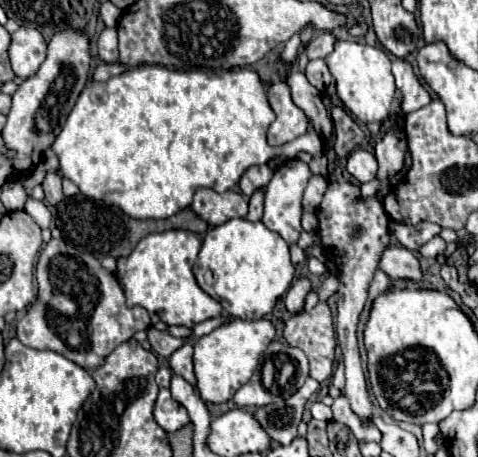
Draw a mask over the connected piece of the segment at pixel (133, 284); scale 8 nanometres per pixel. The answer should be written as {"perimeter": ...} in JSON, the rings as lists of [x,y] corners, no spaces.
{"perimeter":[[[173,229],[163,233],[151,233],[139,241],[131,255],[117,259],[117,279],[125,291],[129,307],[145,307],[149,313],[157,313],[167,325],[193,327],[205,319],[223,313],[219,301],[203,293],[193,275],[193,263],[201,249],[201,239],[185,229]]]}

